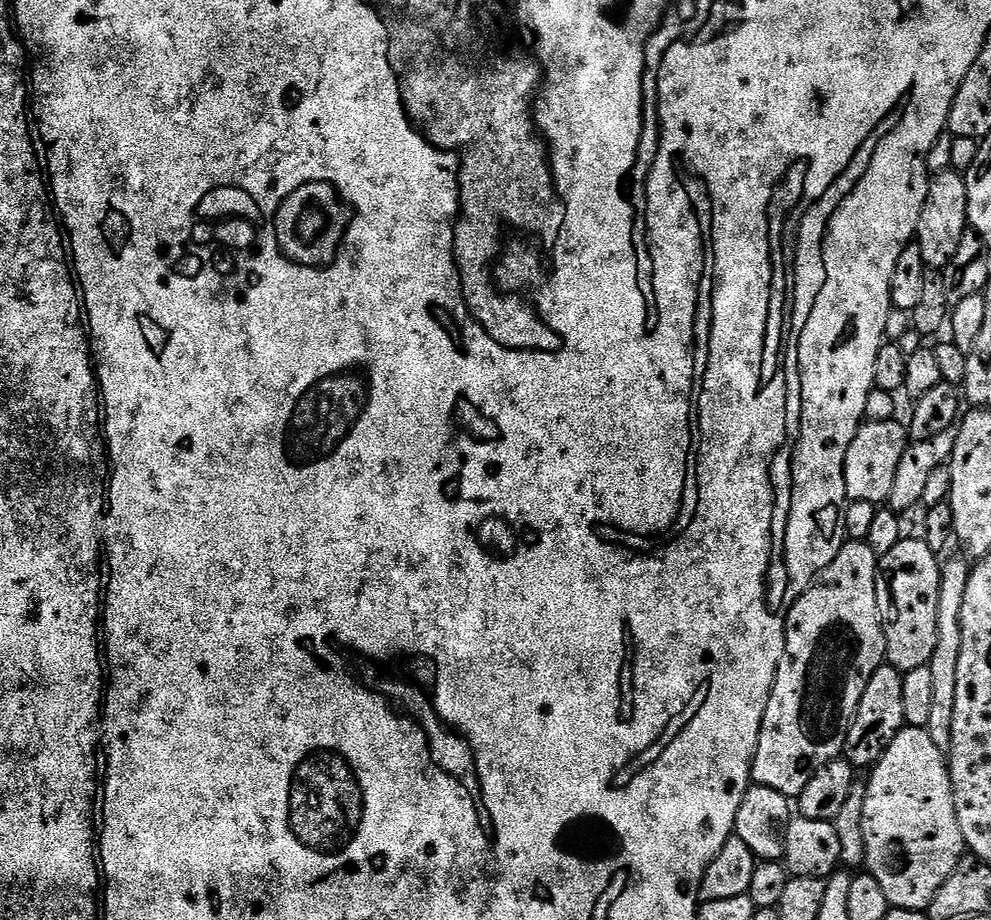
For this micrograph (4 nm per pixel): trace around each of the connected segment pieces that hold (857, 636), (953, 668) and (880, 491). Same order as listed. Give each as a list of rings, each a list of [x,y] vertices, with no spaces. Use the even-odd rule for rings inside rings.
[[[845,542],[840,553],[822,570],[820,575],[812,581],[812,585],[807,588],[792,604],[786,613],[784,621],[784,653],[782,662],[776,671],[776,681],[772,687],[770,698],[766,702],[766,710],[762,718],[762,726],[758,734],[758,746],[752,759],[752,784],[770,786],[770,790],[778,790],[789,798],[799,798],[802,790],[806,790],[806,782],[810,782],[812,775],[822,766],[826,766],[830,761],[837,759],[844,751],[846,734],[848,727],[852,725],[852,719],[856,717],[856,707],[862,698],[862,690],[866,690],[866,682],[870,682],[870,674],[878,670],[880,665],[886,660],[886,638],[884,637],[884,624],[880,620],[878,610],[878,598],[876,597],[876,569],[878,558],[874,550],[866,542]]]
[[[944,560],[940,570],[940,597],[938,598],[938,646],[934,646],[934,654],[928,663],[930,670],[932,689],[932,705],[930,722],[928,723],[928,733],[930,738],[934,738],[934,746],[938,750],[947,753],[948,747],[952,745],[952,731],[954,730],[954,697],[958,695],[958,658],[962,658],[962,602],[966,599],[966,582],[970,582],[972,568],[969,561],[964,560]]]
[[[899,419],[861,423],[854,434],[854,442],[850,442],[850,450],[846,450],[844,477],[849,501],[870,502],[877,506],[888,504],[890,490],[894,490],[894,478],[898,475],[898,462],[902,462],[902,454],[910,443],[908,429],[900,423]]]

